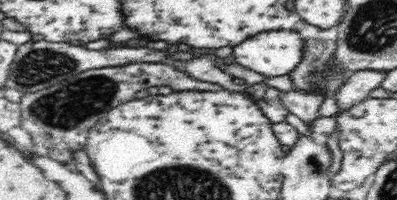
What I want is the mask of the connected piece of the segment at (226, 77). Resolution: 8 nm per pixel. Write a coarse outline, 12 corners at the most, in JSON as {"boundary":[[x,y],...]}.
{"boundary":[[210,56],[183,64],[188,76],[219,84],[233,93],[244,92],[234,78]]}

